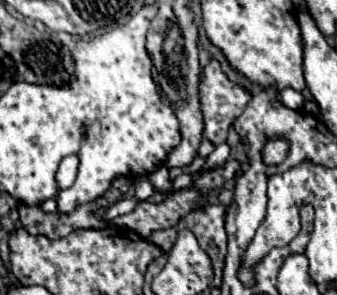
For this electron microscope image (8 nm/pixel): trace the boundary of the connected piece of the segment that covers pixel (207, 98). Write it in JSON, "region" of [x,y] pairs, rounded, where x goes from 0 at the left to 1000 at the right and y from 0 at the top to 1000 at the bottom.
{"region":[[[623,197],[623,210],[599,231],[599,264],[588,285],[588,319],[593,319],[593,373],[605,393],[605,441],[599,441],[599,468],[623,475],[629,488],[659,488],[671,481],[682,420],[718,386],[724,359],[742,346],[742,312],[730,298],[718,298],[712,285],[694,285],[659,237],[653,237],[653,210]]]}

